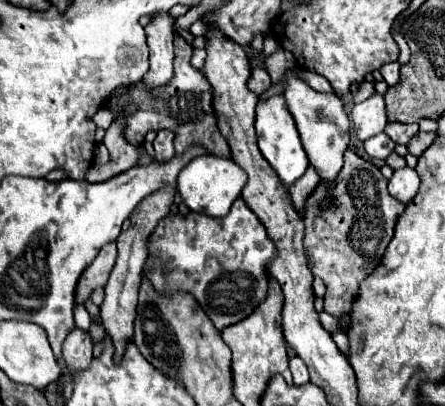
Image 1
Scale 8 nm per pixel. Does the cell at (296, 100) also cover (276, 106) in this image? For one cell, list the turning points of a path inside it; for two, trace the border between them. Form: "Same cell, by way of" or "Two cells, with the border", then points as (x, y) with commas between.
Two cells, with the border (283, 94), (287, 110), (294, 116), (304, 151), (308, 156), (309, 167)

